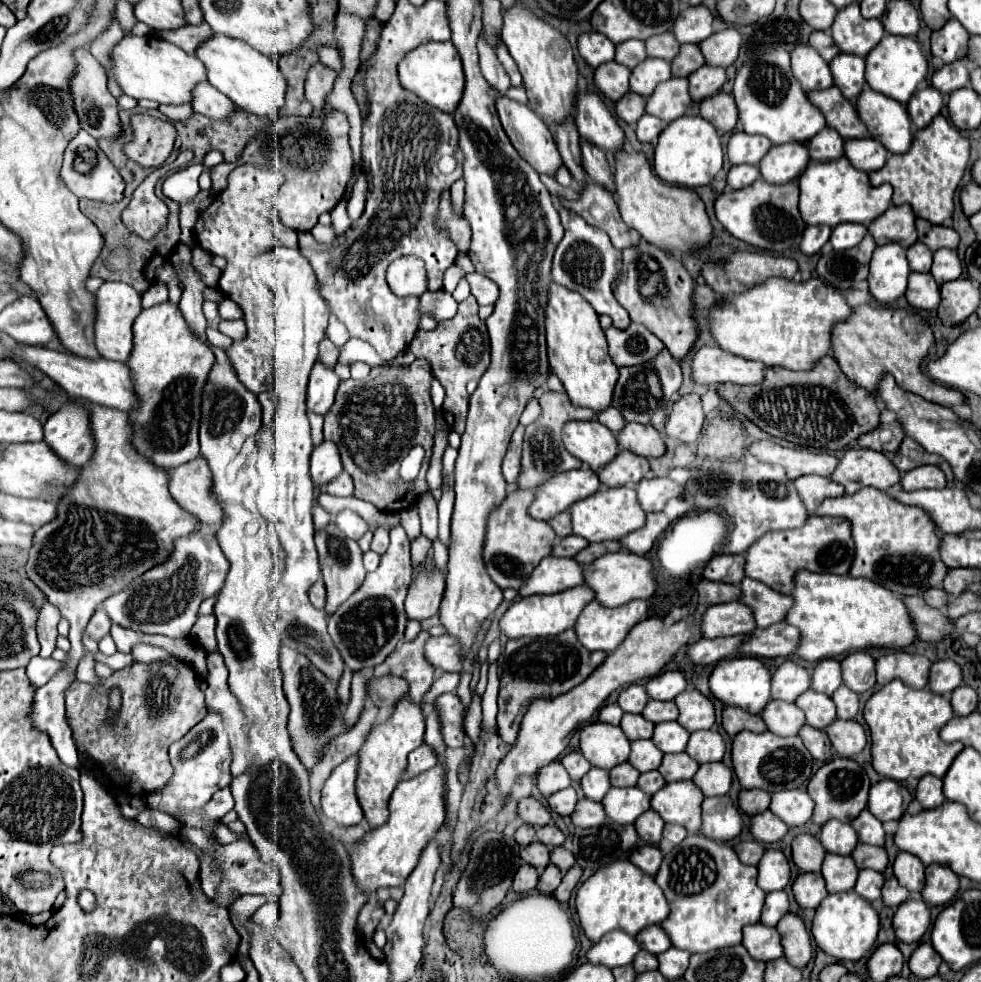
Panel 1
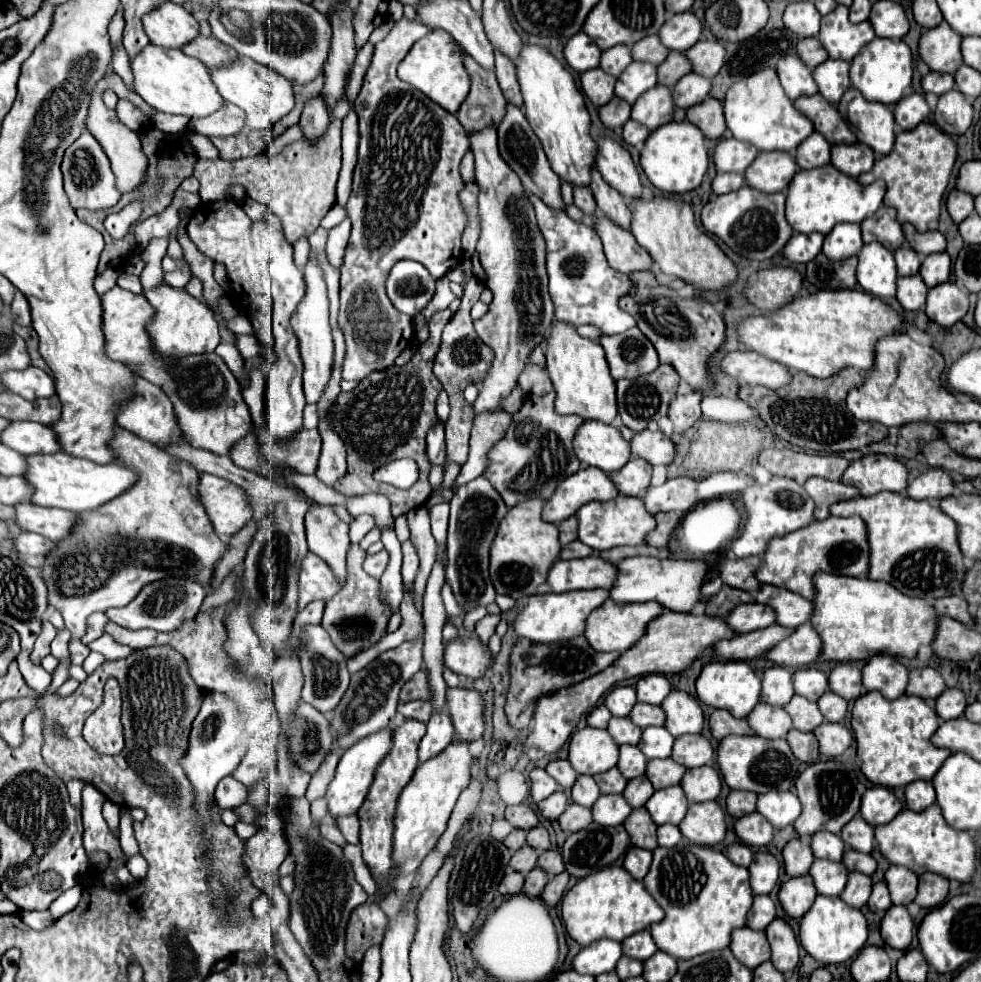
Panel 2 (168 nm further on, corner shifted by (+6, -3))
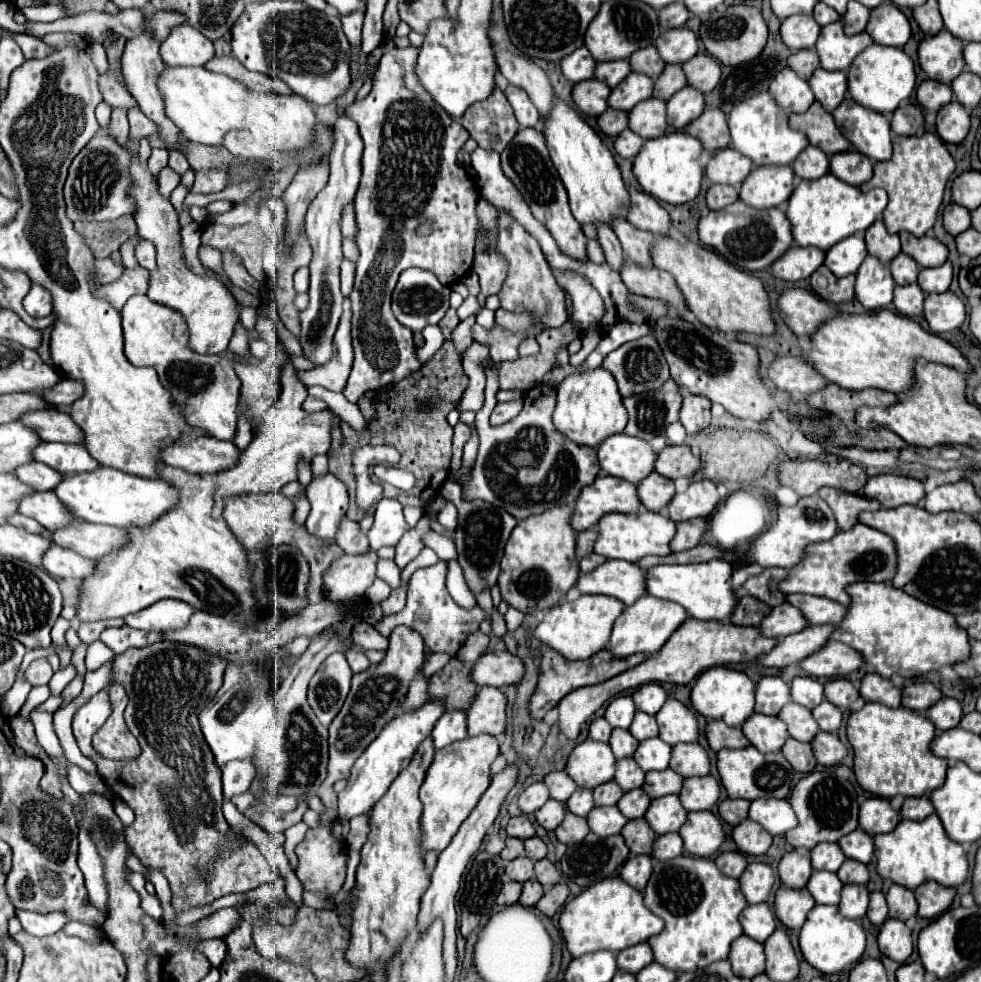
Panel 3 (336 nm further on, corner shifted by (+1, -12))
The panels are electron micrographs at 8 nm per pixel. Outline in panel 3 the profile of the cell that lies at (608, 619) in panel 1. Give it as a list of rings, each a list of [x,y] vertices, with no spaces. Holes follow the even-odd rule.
[[[642,596],[632,606],[626,606],[624,612],[616,618],[606,650],[616,658],[626,658],[638,652],[654,654],[686,618],[686,612],[682,612],[678,604],[666,604],[666,600],[650,600],[650,596]]]

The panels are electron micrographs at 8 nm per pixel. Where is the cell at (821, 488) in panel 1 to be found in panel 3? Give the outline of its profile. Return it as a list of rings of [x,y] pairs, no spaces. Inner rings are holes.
[[[820,488],[818,496],[832,508],[838,530],[850,530],[858,522],[858,514],[864,510],[878,510],[876,500],[868,500],[862,494],[850,494],[836,488]]]

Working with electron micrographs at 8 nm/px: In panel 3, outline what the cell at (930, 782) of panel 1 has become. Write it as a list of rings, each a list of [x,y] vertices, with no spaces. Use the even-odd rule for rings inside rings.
[[[918,796],[918,798],[906,798],[902,806],[902,816],[910,820],[924,820],[934,812],[932,800],[928,796]]]

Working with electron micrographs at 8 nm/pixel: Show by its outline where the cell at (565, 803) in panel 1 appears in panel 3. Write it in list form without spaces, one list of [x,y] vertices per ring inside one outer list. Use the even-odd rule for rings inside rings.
[[[548,800],[538,812],[536,820],[546,828],[546,830],[556,830],[566,816],[566,804],[558,800]]]

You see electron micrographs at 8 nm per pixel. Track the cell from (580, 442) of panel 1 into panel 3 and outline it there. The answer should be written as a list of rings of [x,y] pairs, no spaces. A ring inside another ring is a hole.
[[[628,434],[608,436],[598,444],[596,454],[600,470],[632,484],[638,484],[642,476],[648,476],[654,470],[656,460],[656,452],[648,446],[648,442]]]

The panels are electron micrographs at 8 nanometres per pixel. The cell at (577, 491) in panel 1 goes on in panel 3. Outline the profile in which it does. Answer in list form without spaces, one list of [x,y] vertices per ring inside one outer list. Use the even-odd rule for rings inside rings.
[[[598,476],[590,486],[582,488],[576,504],[574,514],[570,518],[572,530],[580,532],[594,526],[602,514],[608,512],[638,512],[642,508],[636,486],[614,478],[614,476]]]

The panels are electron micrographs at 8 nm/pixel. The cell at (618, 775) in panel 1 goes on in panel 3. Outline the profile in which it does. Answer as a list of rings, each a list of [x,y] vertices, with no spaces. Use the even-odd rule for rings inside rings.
[[[610,780],[594,788],[594,802],[596,806],[614,806],[622,798],[622,794],[624,794],[622,788],[614,780]]]

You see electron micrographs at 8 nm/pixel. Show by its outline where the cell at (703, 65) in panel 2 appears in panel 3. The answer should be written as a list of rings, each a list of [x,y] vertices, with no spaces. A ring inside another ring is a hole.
[[[696,54],[688,62],[684,62],[682,68],[686,72],[688,84],[694,86],[694,88],[698,88],[704,94],[708,94],[708,92],[714,90],[714,86],[720,80],[720,74],[722,74],[720,64],[716,62],[716,58],[708,56],[708,54]]]

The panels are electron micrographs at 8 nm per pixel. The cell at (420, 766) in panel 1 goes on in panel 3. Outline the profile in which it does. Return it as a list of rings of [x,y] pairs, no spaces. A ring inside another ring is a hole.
[[[446,712],[434,724],[432,740],[436,750],[446,748],[448,744],[464,738],[466,738],[466,716],[462,716],[462,712]]]

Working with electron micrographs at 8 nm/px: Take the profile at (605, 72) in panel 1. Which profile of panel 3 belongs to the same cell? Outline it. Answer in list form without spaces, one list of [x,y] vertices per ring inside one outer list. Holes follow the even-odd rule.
[[[596,78],[592,80],[584,80],[578,82],[572,90],[572,98],[578,106],[578,110],[582,110],[588,116],[600,116],[606,108],[608,108],[608,96],[610,96],[610,88],[606,82],[600,82]]]

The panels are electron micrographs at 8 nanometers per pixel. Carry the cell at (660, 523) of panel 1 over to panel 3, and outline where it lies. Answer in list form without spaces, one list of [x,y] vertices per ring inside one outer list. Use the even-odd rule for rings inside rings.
[[[694,518],[694,520],[686,520],[686,522],[676,524],[676,536],[670,542],[672,552],[682,552],[682,550],[698,546],[704,530],[706,530],[704,518]]]

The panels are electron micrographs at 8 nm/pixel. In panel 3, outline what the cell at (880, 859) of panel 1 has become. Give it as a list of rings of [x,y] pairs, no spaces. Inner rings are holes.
[[[846,860],[842,868],[838,870],[838,878],[844,884],[866,884],[870,880],[870,874],[868,874],[866,864],[856,862],[856,860]]]

